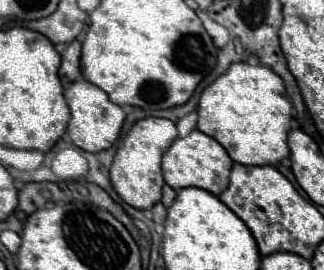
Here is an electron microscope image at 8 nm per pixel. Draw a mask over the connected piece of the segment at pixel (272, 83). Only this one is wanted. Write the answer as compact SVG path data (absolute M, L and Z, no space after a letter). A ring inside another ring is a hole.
M237 62L201 92L197 128L215 138L233 162L243 166L269 166L289 156L287 134L291 130L291 112L283 80L271 68Z

